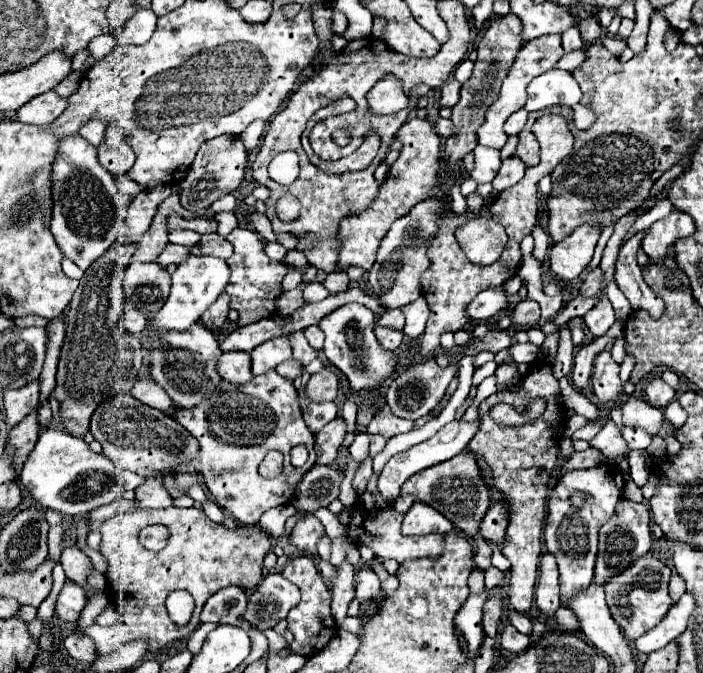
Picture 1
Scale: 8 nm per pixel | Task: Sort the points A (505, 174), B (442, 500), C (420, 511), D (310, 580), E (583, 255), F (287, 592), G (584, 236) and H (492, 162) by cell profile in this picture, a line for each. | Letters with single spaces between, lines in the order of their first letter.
A
B
C
D
E G
F
H

